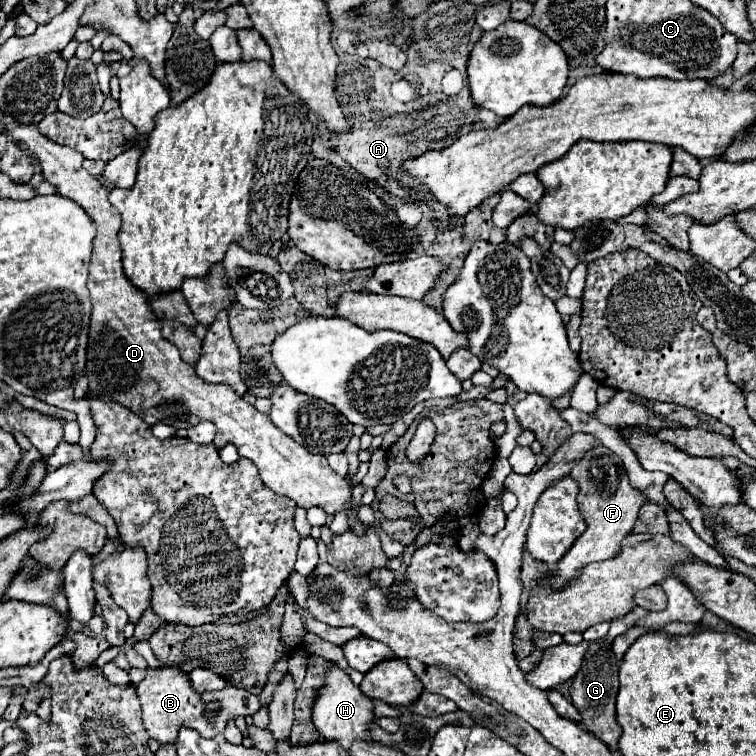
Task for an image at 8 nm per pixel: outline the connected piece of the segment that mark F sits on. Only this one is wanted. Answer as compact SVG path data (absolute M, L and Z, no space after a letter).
M596 445L584 453L582 459L572 467L572 479L578 481L578 507L586 521L586 531L576 539L576 543L566 551L564 559L554 563L552 569L552 587L564 587L566 581L578 575L578 569L592 561L604 561L614 557L620 551L620 541L626 533L632 531L640 507L646 503L646 493L632 487L626 475L626 469L616 453L604 445Z

